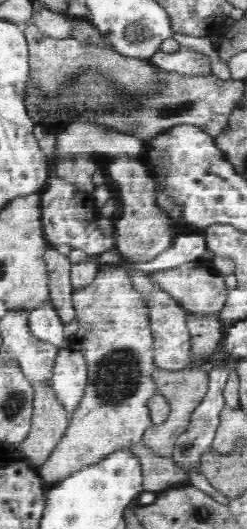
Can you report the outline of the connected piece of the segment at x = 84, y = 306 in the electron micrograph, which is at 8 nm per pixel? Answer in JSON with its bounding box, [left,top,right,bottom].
[38,264,158,491]

